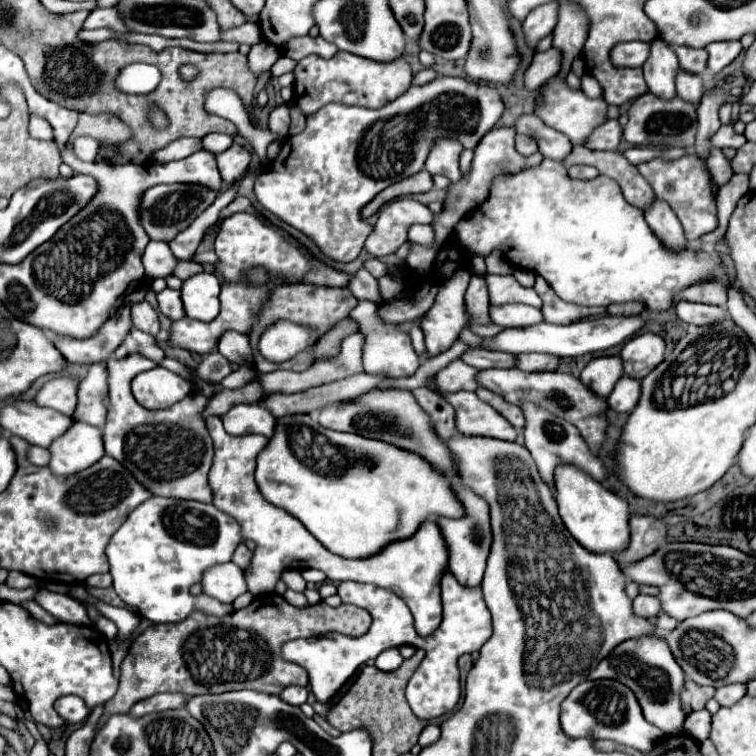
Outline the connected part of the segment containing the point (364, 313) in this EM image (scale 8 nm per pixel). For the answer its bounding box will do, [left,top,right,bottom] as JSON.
[350,301,420,377]

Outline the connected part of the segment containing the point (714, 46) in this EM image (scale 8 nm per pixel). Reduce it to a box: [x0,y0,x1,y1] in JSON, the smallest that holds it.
[706,41,742,73]

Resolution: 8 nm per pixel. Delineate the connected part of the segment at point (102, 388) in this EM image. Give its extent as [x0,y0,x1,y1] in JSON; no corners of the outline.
[74,365,108,427]

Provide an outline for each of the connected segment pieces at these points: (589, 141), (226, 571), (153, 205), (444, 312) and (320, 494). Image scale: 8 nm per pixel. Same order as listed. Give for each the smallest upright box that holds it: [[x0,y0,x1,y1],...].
[[584,119,622,151],[202,561,248,603],[142,183,216,241],[422,269,468,355],[256,415,466,559]]

